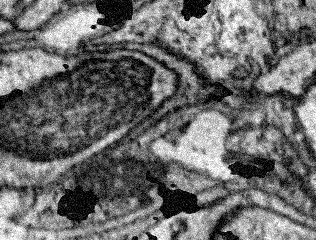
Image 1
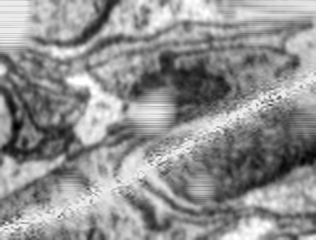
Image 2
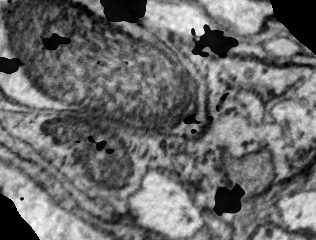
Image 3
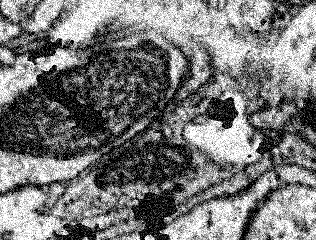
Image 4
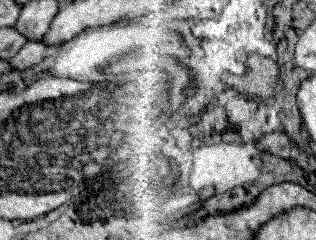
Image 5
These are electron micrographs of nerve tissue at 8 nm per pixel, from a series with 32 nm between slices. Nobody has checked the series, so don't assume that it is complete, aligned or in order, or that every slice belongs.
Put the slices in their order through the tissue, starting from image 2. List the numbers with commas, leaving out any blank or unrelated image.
2, 1, 4, 3, 5

